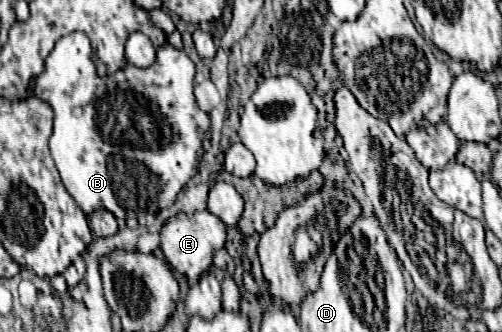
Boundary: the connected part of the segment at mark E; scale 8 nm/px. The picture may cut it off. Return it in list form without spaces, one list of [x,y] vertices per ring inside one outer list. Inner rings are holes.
[[[195,211],[191,215],[177,213],[175,217],[167,219],[161,227],[161,251],[171,265],[173,271],[185,275],[187,279],[197,279],[205,273],[213,261],[213,253],[225,245],[225,225],[209,211]]]

